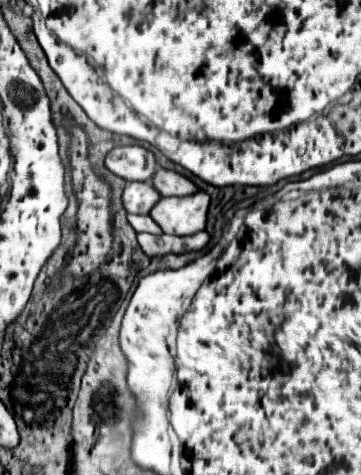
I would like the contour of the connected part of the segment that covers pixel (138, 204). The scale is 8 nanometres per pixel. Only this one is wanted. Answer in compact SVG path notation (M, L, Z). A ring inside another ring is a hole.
M128 182L122 192L122 204L132 214L148 214L158 198L160 194L148 182Z

